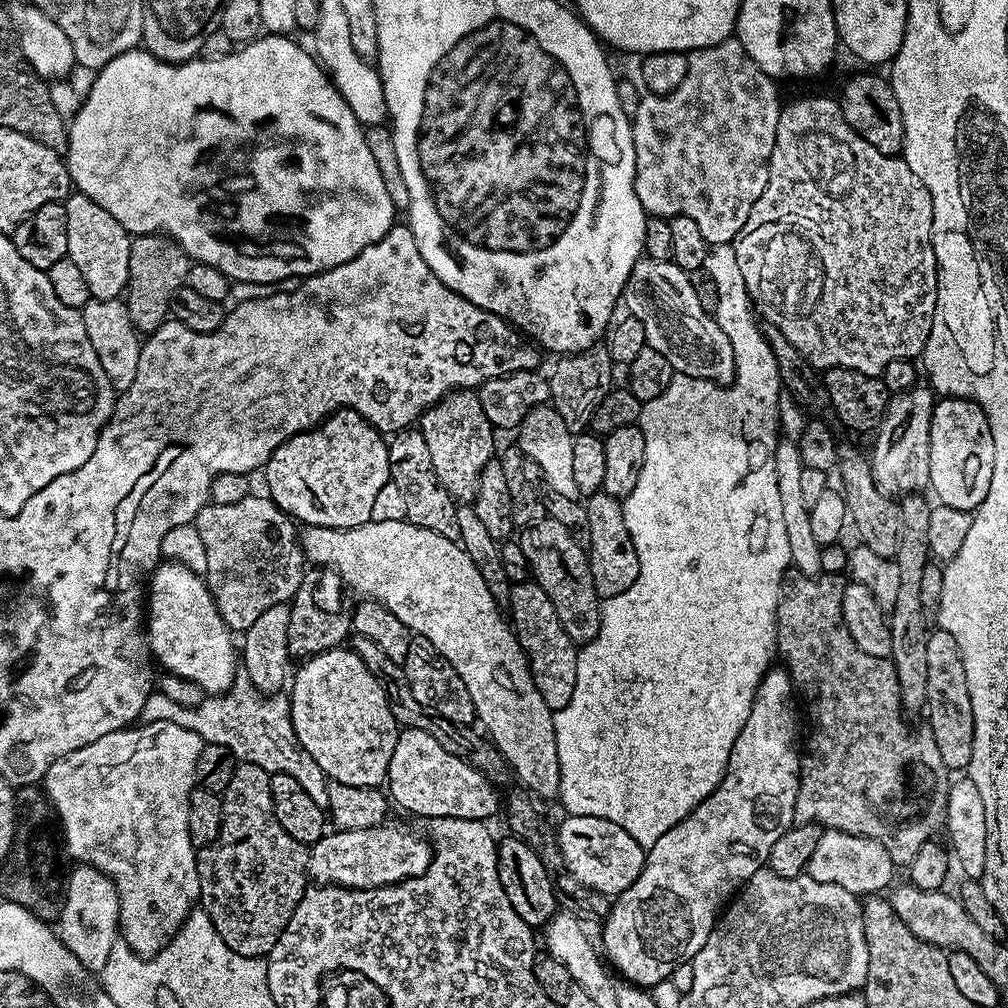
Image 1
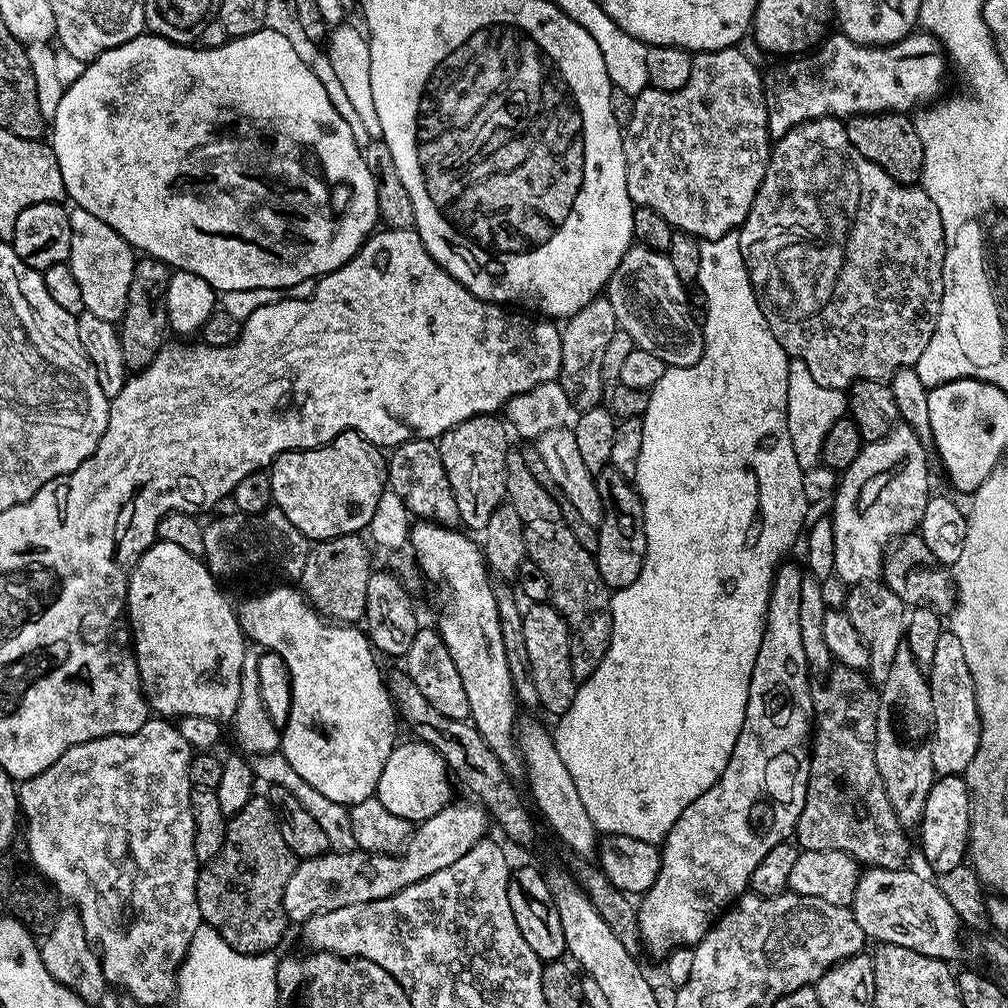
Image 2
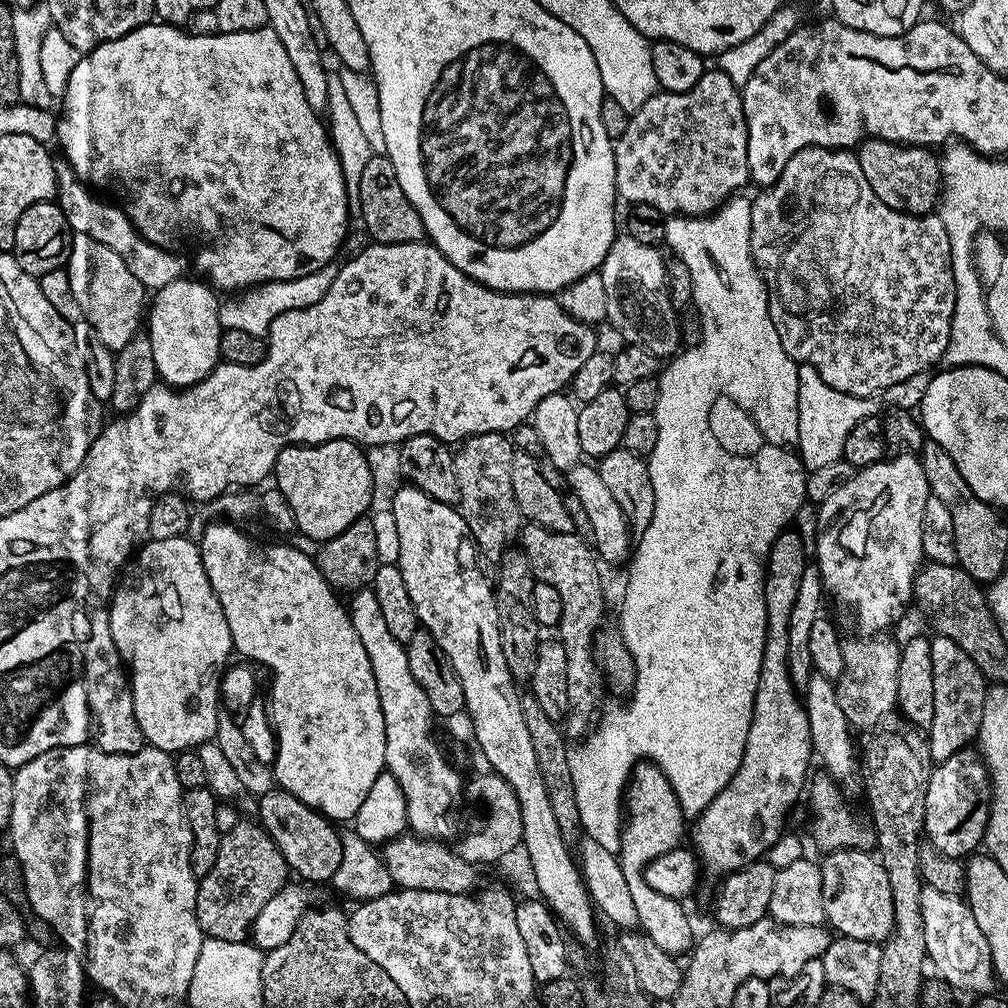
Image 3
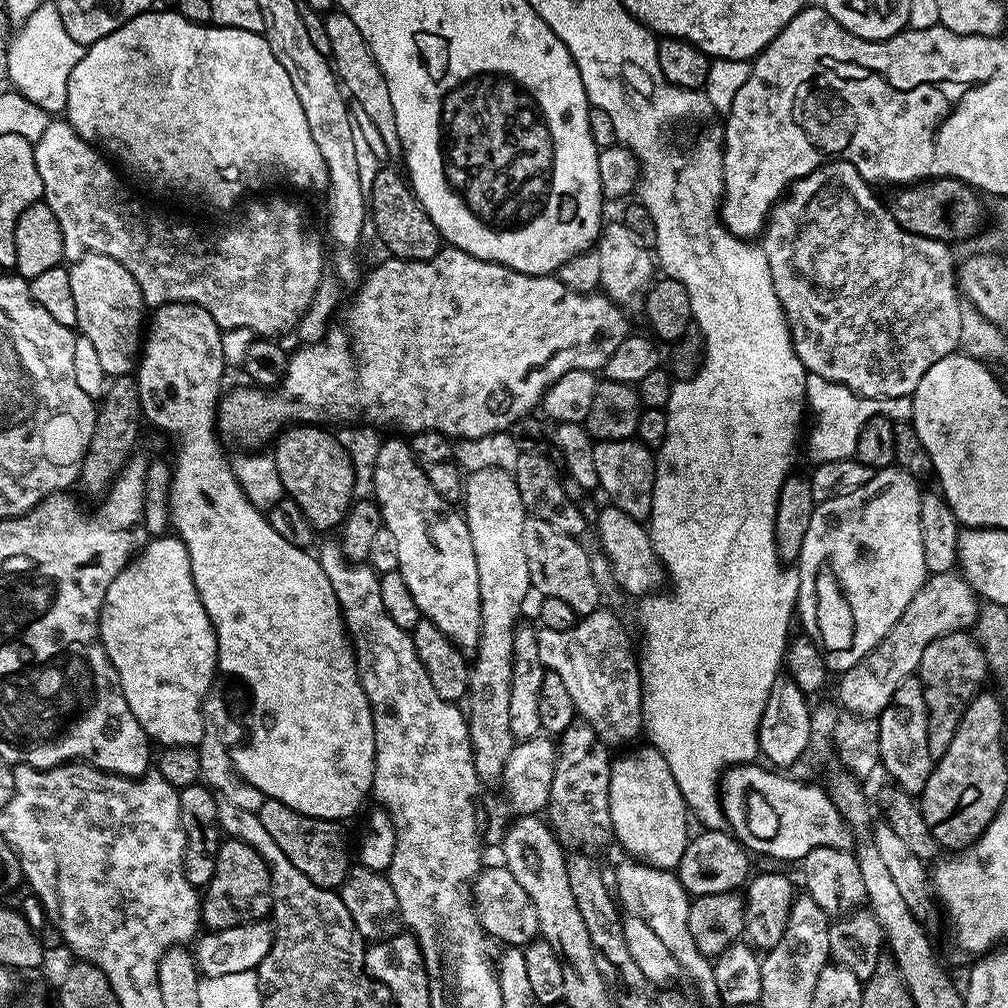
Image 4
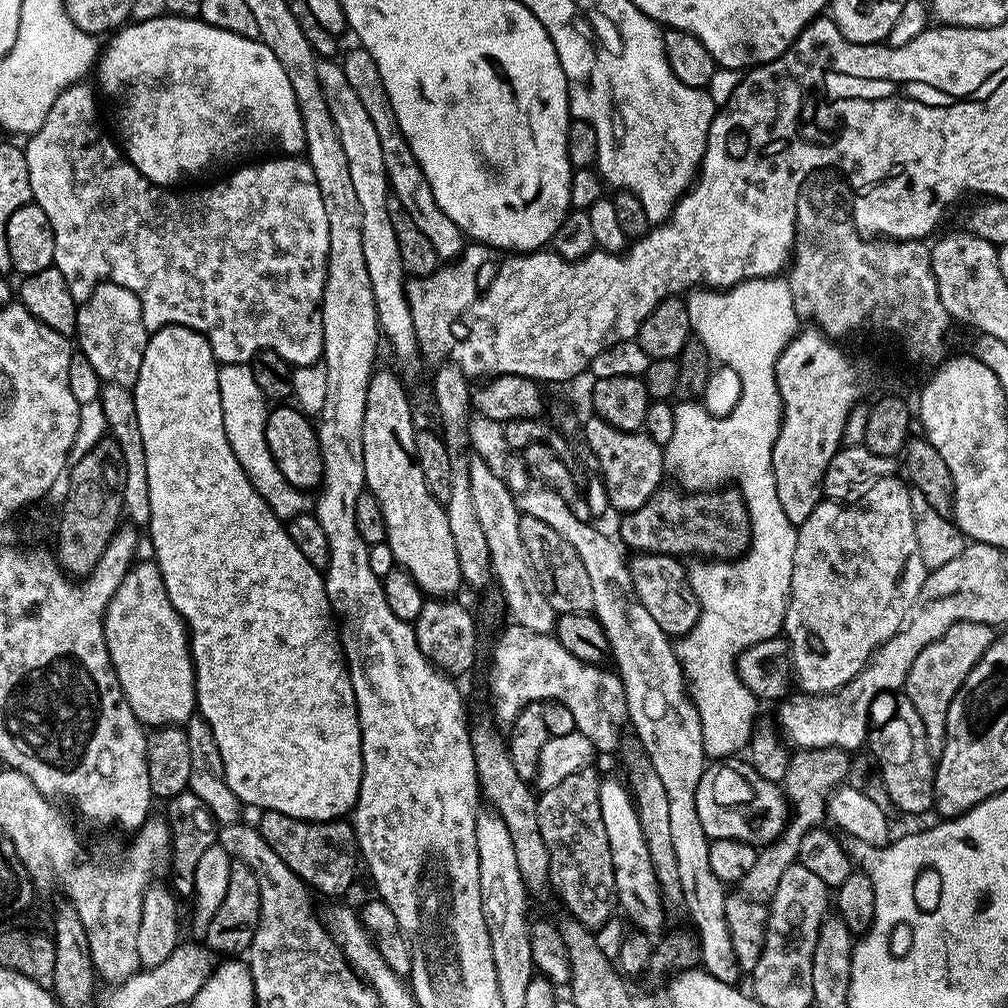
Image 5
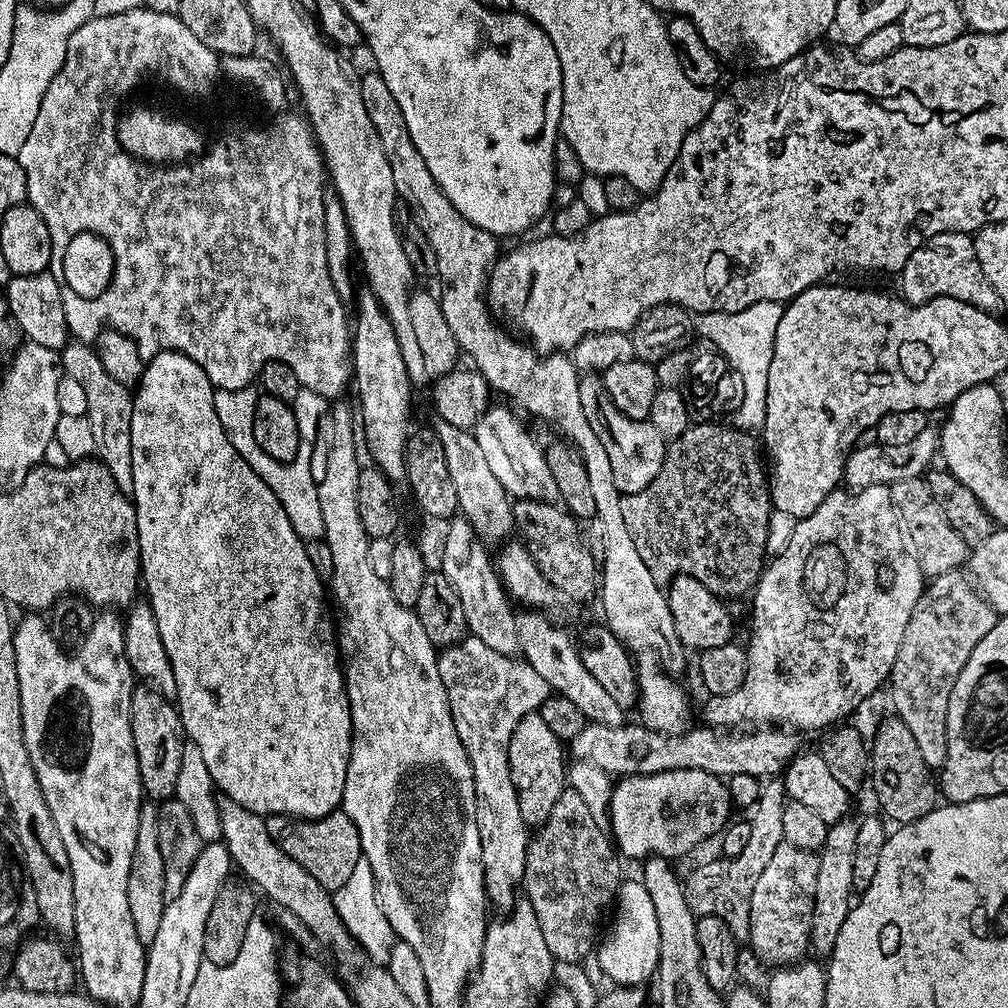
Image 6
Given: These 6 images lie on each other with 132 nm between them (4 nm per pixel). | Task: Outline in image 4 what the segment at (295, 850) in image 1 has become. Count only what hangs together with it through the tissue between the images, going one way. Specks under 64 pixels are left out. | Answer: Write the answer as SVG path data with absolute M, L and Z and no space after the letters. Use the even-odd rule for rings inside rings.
M225 839L218 850L214 874L202 892L202 924L208 930L226 930L230 926L263 920L269 915L272 879L263 858L241 840Z

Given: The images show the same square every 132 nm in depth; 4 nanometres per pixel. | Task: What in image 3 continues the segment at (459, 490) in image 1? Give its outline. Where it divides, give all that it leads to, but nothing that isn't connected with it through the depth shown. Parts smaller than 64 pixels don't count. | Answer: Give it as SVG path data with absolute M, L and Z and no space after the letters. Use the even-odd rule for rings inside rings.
M503 432L470 436L459 445L460 452L458 448L455 453L460 487L458 511L485 561L499 561L522 531L522 517L514 502L514 485L510 482L514 445L508 439Z

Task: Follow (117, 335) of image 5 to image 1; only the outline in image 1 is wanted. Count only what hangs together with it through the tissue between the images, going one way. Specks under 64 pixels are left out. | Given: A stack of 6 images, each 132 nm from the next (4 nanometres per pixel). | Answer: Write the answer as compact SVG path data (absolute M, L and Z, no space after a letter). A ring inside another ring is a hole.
M73 191L63 205L66 210L67 259L82 270L93 300L117 299L128 287L132 236L125 228L118 226L118 221L108 211L102 210L98 202L78 191Z

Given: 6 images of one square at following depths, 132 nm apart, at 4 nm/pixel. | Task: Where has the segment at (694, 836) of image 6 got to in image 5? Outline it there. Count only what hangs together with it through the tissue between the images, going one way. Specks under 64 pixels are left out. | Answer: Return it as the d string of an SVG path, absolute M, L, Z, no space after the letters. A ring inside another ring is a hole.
M728 758L723 762L712 762L705 767L696 787L696 817L700 828L709 841L745 840L753 846L763 846L777 840L785 830L790 819L790 805L775 780L767 780L756 773L751 763L740 761L740 758Z

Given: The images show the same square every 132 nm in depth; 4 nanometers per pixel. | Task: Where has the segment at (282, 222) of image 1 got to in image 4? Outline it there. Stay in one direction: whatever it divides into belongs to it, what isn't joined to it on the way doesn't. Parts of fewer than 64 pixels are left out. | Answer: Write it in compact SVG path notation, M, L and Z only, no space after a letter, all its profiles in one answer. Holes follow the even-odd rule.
M149 10L140 16L135 16L133 20L126 22L118 30L106 34L106 38L98 38L98 42L87 45L83 49L83 56L69 78L68 105L66 107L68 125L81 138L99 149L101 153L107 154L113 161L121 160L122 163L136 168L138 175L148 176L150 183L176 184L178 191L196 192L198 199L212 200L212 204L216 208L228 208L243 192L248 192L251 188L262 187L264 168L269 168L270 171L285 176L296 188L312 188L317 184L320 190L327 189L328 177L324 174L322 153L314 144L314 137L310 134L310 125L306 122L306 113L302 111L302 102L298 102L298 93L294 91L294 86L290 83L290 74L286 74L286 66L282 66L282 62L278 62L267 35L250 30L195 24L182 18L175 10L156 11Z

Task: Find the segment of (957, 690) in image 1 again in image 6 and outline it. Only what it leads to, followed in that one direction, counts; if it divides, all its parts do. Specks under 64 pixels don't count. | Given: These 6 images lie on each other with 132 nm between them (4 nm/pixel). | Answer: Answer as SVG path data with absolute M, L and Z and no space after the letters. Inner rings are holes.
M957 570L931 577L914 606L914 614L910 614L910 622L906 622L906 634L902 634L902 646L898 646L898 658L894 658L890 677L892 704L896 707L893 708L895 715L906 722L928 768L939 770L946 762L946 714L950 690L954 690L962 666L970 662L974 646L994 630L997 619L997 612L977 591L973 581Z

